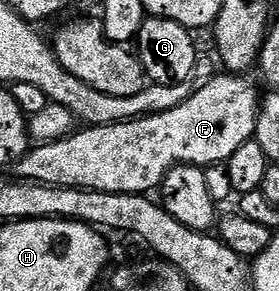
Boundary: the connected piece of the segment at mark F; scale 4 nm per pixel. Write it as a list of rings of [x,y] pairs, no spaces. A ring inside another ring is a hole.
[[[222,72],[222,75],[221,75],[221,73],[219,73],[217,76],[214,76],[214,77],[210,78],[209,80],[203,81],[200,85],[202,87],[198,86],[197,89],[195,89],[193,91],[193,94],[191,95],[190,98],[184,100],[184,102],[179,104],[178,107],[174,107],[170,111],[162,111],[159,114],[144,115],[141,118],[134,118],[128,122],[113,122],[112,124],[108,124],[107,126],[86,126],[85,128],[82,128],[82,131],[80,131],[79,134],[77,134],[77,132],[74,132],[65,138],[58,139],[57,142],[43,142],[41,144],[35,145],[33,148],[27,150],[25,156],[18,159],[18,161],[16,163],[16,169],[18,169],[18,170],[16,170],[17,177],[27,179],[31,182],[43,182],[44,184],[48,184],[49,186],[75,186],[76,188],[80,188],[81,190],[99,190],[100,192],[120,192],[121,194],[149,195],[151,192],[157,191],[159,189],[159,187],[161,187],[162,181],[164,180],[164,176],[176,164],[189,164],[192,166],[200,166],[203,168],[208,167],[208,166],[213,166],[215,164],[224,164],[224,163],[226,163],[227,160],[230,159],[230,157],[232,156],[232,152],[236,152],[236,148],[240,148],[240,144],[244,144],[245,142],[249,142],[254,137],[254,125],[256,124],[256,116],[258,115],[258,104],[260,101],[260,90],[257,90],[257,88],[254,87],[253,84],[250,83],[249,80],[246,78],[249,78],[249,77],[235,76],[233,73],[230,73],[230,72]]]

